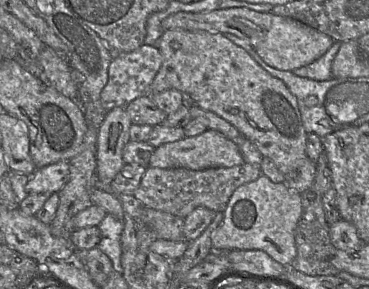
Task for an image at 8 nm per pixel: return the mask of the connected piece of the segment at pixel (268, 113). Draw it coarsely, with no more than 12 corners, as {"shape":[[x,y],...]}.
{"shape":[[170,29],[170,89],[285,176],[306,157],[296,97],[223,33]]}

